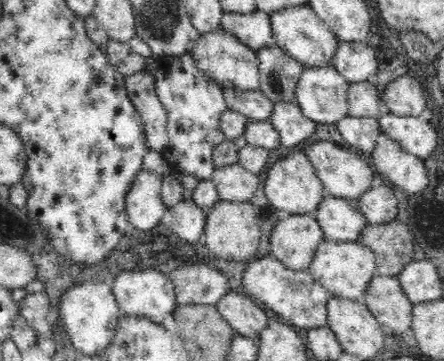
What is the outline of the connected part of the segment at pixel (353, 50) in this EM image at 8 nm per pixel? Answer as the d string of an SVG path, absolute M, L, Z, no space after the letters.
M339 41L332 65L351 84L367 81L371 74L377 74L379 68L379 62L372 49L360 41Z

